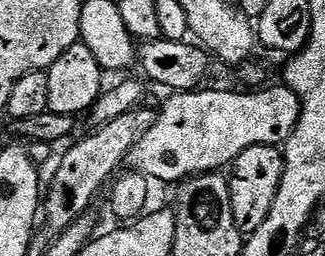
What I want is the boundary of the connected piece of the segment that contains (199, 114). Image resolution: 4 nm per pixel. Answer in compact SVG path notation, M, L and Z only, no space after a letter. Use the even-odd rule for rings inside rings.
M278 83L271 89L267 87L258 87L253 91L242 91L246 93L233 93L230 89L206 89L207 87L199 87L193 92L171 92L167 101L163 103L162 110L157 110L152 127L148 127L148 131L144 131L144 135L137 143L132 146L130 153L125 157L125 164L129 166L135 173L143 173L145 177L149 177L151 182L158 181L174 181L173 183L181 183L187 177L197 177L199 173L213 173L215 171L225 170L227 167L233 166L235 159L240 155L244 155L244 151L248 151L248 147L264 147L265 145L285 146L286 141L292 135L292 131L296 127L296 123L302 114L302 104L298 102L298 96L284 83Z

